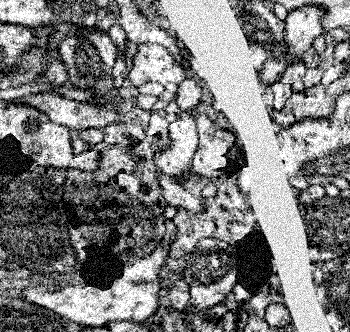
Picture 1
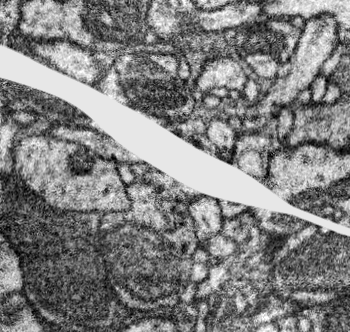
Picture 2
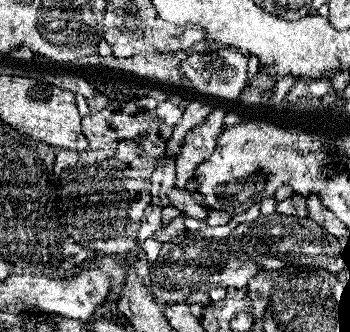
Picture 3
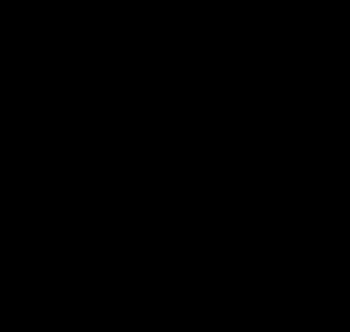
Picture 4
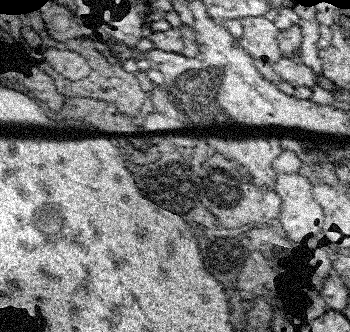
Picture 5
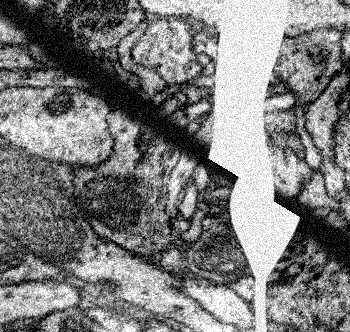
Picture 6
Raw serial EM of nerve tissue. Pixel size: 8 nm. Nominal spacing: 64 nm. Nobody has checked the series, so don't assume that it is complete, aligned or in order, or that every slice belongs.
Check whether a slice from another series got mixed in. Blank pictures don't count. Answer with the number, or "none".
5

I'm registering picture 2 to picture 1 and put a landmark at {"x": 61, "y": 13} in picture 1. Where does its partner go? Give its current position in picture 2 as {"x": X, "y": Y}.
{"x": 109, "y": 28}

